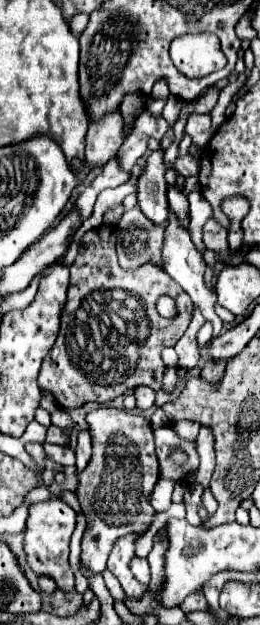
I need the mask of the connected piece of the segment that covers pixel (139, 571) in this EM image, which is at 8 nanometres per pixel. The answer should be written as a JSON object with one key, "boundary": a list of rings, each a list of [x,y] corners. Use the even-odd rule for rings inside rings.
{"boundary":[[[134,558],[134,560],[130,562],[130,570],[132,570],[134,578],[136,578],[140,584],[148,586],[148,582],[150,582],[150,566],[148,566],[148,560],[146,560],[146,558]]]}

